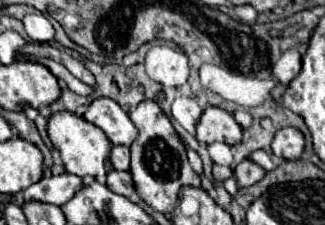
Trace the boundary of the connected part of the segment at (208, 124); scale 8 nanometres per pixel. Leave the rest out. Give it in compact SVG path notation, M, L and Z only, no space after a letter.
M207 107L197 123L197 141L211 145L215 141L237 145L241 141L243 127L233 119L231 113L219 107Z

